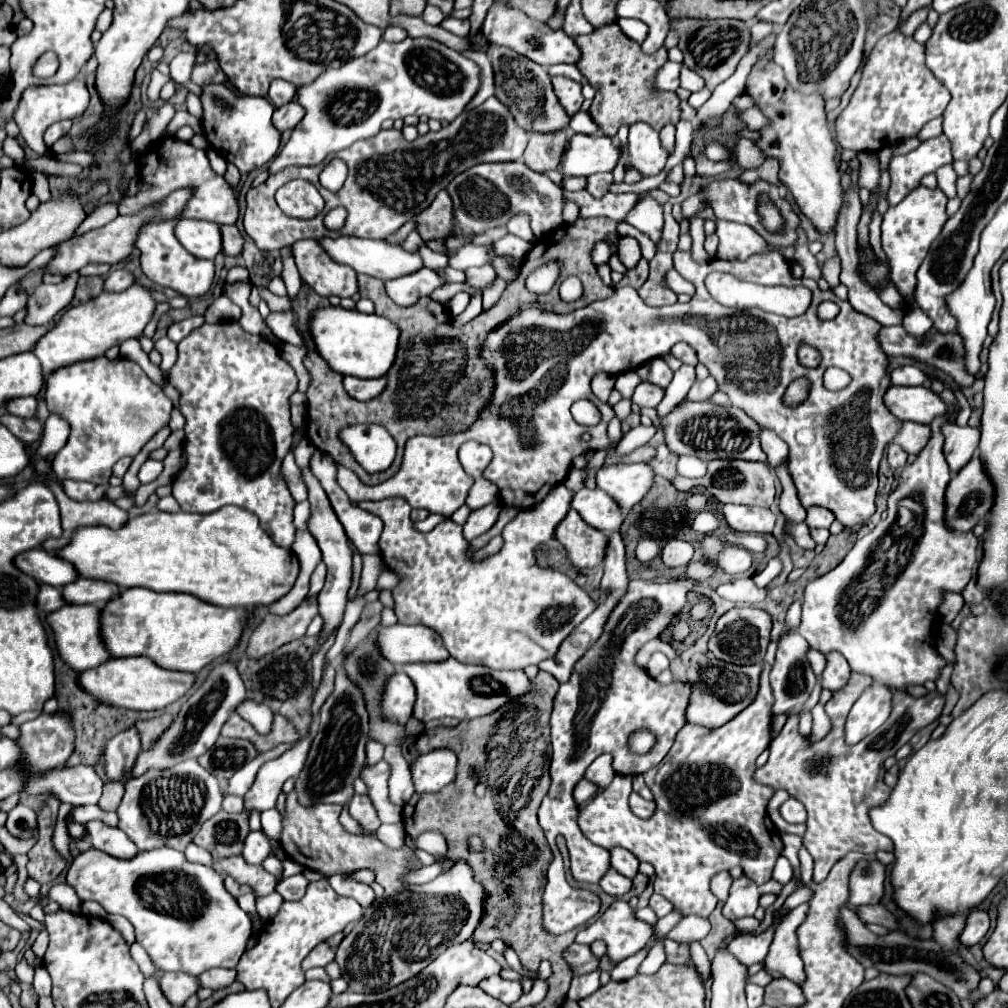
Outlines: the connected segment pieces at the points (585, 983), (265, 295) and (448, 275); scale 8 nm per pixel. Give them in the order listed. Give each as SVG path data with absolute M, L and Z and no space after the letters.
M600 972L594 974L584 974L582 978L572 978L570 990L568 990L568 1000L582 1000L590 994L594 994L600 988Z
M260 286L258 292L260 292L260 298L268 304L268 308L270 308L272 312L274 312L274 310L290 310L290 300L288 300L288 298L282 298L282 296L272 294L266 286Z
M447 267L444 270L436 270L438 274L445 278L448 283L463 283L466 282L465 273L460 270L458 272L457 270Z

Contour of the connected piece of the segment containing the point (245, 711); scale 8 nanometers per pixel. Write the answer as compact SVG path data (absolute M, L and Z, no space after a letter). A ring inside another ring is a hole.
M244 700L242 702L242 706L238 706L238 710L236 710L244 720L248 720L254 728L256 728L256 732L262 736L266 736L266 734L270 734L270 730L272 730L272 720L268 720L266 718L266 714L272 714L266 706L262 706L262 704L254 704L254 700Z

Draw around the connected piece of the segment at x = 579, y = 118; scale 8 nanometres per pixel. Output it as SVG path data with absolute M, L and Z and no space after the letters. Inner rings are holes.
M576 112L576 114L570 118L568 128L572 128L572 130L578 132L578 134L594 134L594 132L598 132L598 126L594 126L592 118L588 116L588 112Z

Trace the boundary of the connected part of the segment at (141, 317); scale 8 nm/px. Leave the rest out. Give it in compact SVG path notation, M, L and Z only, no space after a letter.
M130 286L124 292L110 294L102 292L100 296L88 300L86 304L78 304L68 308L60 320L56 320L50 330L34 344L30 350L42 364L42 376L48 376L62 366L70 366L74 362L82 362L88 358L102 356L108 348L120 344L126 338L136 338L142 334L144 326L148 324L156 302L152 300L150 292L144 286Z

